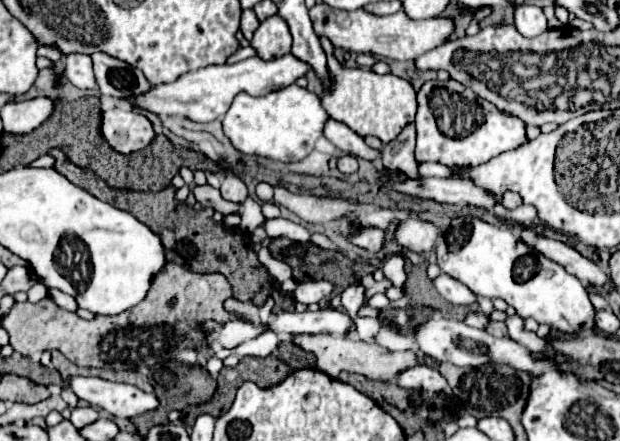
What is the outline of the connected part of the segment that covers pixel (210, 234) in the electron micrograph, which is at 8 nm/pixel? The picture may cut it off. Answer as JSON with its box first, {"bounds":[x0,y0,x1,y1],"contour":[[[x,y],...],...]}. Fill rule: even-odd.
{"bounds":[49,149,269,301],"contour":[[[51,149],[49,155],[53,155],[57,159],[57,163],[55,163],[57,171],[61,171],[71,183],[77,183],[79,187],[87,189],[91,195],[131,213],[141,223],[145,223],[155,235],[159,235],[161,243],[165,247],[165,257],[169,263],[183,265],[195,273],[223,273],[223,275],[227,275],[227,279],[233,285],[235,299],[239,299],[239,301],[249,301],[261,289],[261,285],[265,285],[269,273],[259,263],[257,253],[251,251],[249,235],[243,239],[237,233],[229,233],[223,227],[215,227],[215,223],[211,221],[211,211],[209,213],[207,213],[207,209],[195,211],[189,205],[177,201],[175,199],[177,189],[173,185],[169,185],[157,193],[153,193],[153,191],[147,191],[147,193],[117,191],[117,189],[107,187],[105,181],[99,179],[93,171],[73,165],[61,149]],[[221,257],[225,257],[225,259],[221,259]]]}

